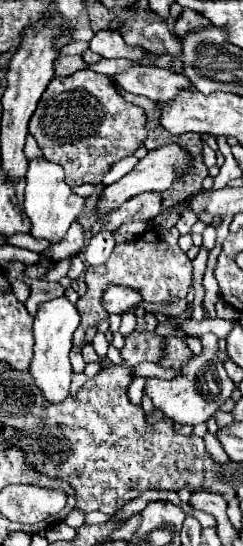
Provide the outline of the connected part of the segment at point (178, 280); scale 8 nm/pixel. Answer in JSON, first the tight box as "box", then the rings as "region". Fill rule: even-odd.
{"box":[72,228,192,350],"region":[[[150,228],[144,232],[144,236],[138,236],[132,242],[116,244],[112,250],[112,256],[106,264],[90,266],[84,274],[86,282],[86,294],[76,302],[76,308],[80,312],[80,326],[76,328],[72,342],[78,350],[82,350],[86,344],[86,330],[92,326],[98,326],[100,322],[108,322],[108,312],[102,306],[102,292],[104,288],[112,284],[130,286],[142,292],[144,302],[168,302],[170,296],[184,298],[188,294],[188,286],[192,284],[192,260],[186,256],[186,252],[178,246],[178,230],[162,230],[162,228]]]}

